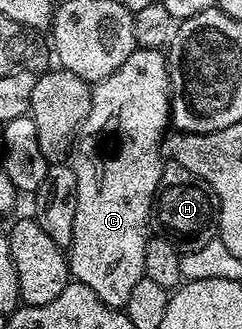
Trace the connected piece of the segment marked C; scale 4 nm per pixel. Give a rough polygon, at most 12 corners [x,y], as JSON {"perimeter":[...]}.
{"perimeter":[[167,58],[92,88],[69,273],[126,310],[164,176]]}

